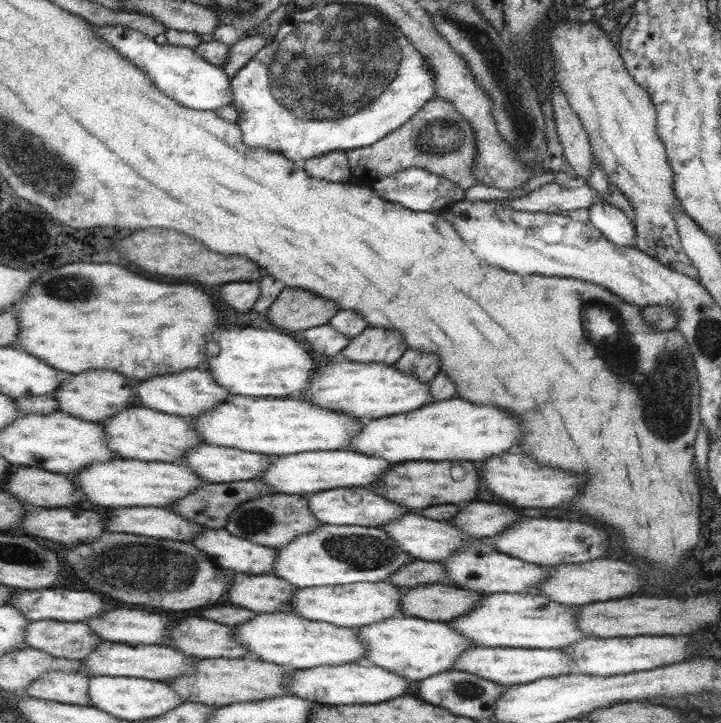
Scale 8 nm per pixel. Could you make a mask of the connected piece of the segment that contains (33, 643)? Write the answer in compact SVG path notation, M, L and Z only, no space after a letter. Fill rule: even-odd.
M47 619L27 623L24 645L55 658L80 661L99 641L99 636L84 622Z

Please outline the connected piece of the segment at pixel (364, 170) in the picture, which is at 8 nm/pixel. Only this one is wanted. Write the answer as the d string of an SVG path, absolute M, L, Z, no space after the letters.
M433 98L430 102L423 104L423 107L417 111L403 126L391 131L391 134L385 135L377 143L370 147L355 148L345 150L347 162L350 165L351 175L358 181L372 181L379 176L391 176L399 170L405 168L419 168L448 179L451 184L464 191L477 184L475 174L471 172L471 167L475 165L475 132L471 130L471 124L462 118L459 112L455 112L455 106L449 100Z

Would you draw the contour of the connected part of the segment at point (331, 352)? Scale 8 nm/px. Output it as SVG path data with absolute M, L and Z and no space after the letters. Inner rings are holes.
M329 323L306 328L299 334L303 334L301 339L307 344L309 352L313 350L315 354L327 356L329 359L338 357L340 350L349 343L349 338L337 332Z

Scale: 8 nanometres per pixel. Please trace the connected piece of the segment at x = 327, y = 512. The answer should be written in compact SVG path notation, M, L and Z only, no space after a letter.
M359 487L334 488L331 490L311 493L307 497L307 508L312 516L321 524L339 526L364 526L379 527L392 522L395 518L404 516L405 513L416 512L401 508L399 504L389 504L381 496Z

